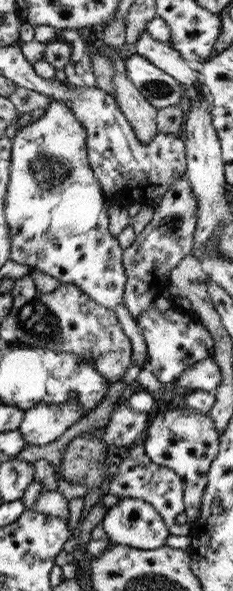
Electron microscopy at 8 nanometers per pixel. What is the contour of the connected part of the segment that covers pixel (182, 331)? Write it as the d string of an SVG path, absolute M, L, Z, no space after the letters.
M173 297L170 298L170 307L166 311L160 312L151 304L148 310L134 321L140 328L146 345L148 369L162 383L174 382L184 368L196 363L196 360L210 357L213 347L211 335L194 313L178 308Z

